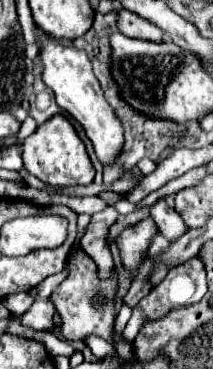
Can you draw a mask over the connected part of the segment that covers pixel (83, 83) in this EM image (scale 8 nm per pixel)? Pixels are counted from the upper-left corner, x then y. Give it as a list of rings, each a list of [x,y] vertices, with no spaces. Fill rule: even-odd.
[[[43,38],[39,60],[43,64],[43,82],[47,88],[53,90],[55,102],[59,104],[59,108],[69,112],[83,126],[87,138],[93,142],[97,158],[103,164],[111,164],[121,154],[121,148],[123,148],[123,126],[103,98],[101,86],[97,78],[93,76],[89,56],[83,50],[63,46],[53,38]]]

